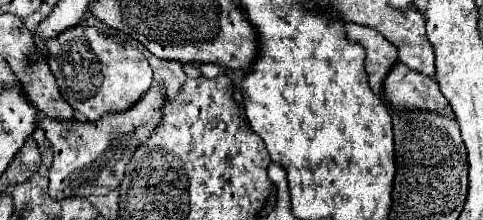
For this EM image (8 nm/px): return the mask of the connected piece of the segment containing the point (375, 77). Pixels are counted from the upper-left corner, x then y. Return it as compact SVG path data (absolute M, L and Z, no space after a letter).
M343 22L347 40L361 44L367 52L365 56L365 70L369 74L369 84L373 92L381 94L381 82L383 76L389 72L389 66L397 62L397 50L393 44L389 44L375 28L371 26L361 26L353 22Z

